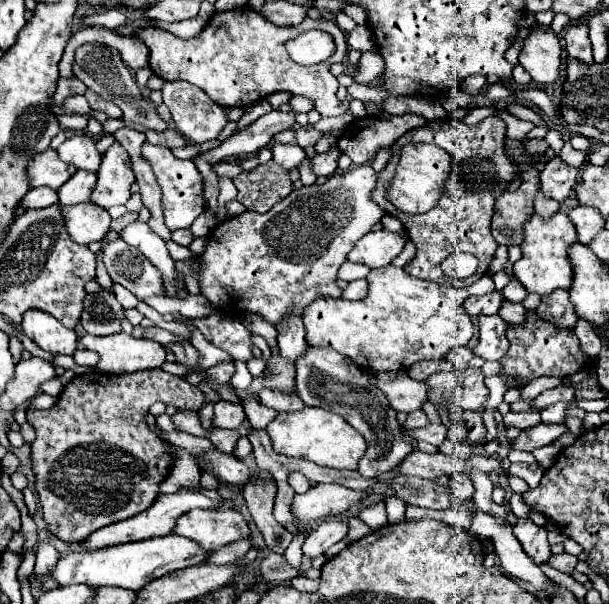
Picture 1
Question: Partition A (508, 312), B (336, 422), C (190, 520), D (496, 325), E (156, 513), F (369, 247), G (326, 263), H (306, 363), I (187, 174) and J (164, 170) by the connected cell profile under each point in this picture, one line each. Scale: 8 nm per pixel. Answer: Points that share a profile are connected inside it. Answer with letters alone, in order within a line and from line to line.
A
B
C
D
E
F
G
H
I J

